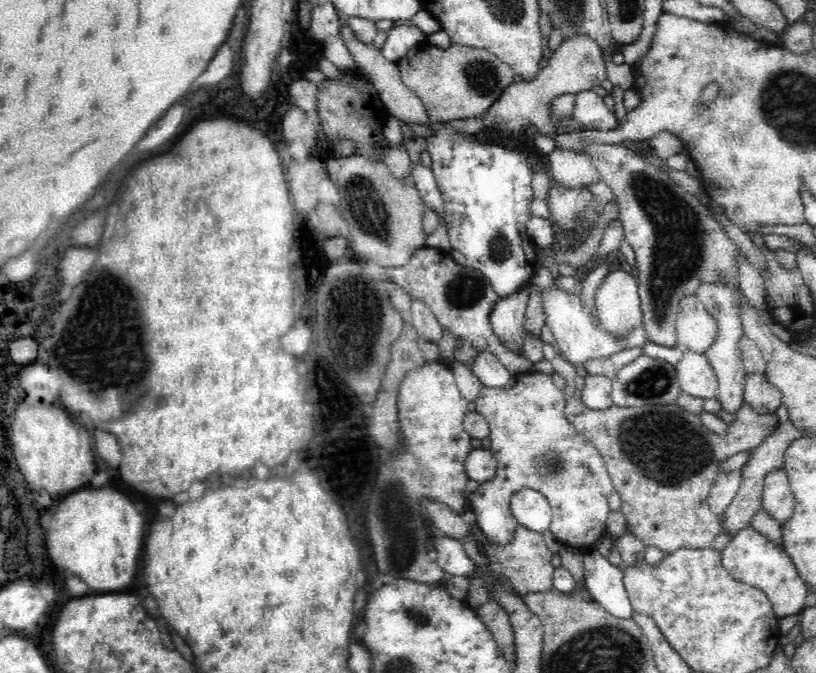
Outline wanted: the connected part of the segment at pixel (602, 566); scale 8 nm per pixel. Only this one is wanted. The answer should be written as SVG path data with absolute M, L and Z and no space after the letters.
M588 548L582 552L586 574L584 586L590 590L594 602L602 604L616 618L632 618L632 602L628 598L624 578L624 566L614 566L608 558L604 558L598 548Z

